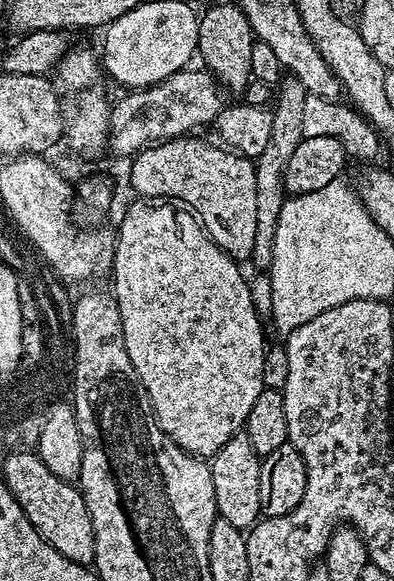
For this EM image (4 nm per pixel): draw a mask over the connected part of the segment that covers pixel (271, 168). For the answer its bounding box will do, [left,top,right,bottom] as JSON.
[249,75,307,272]

